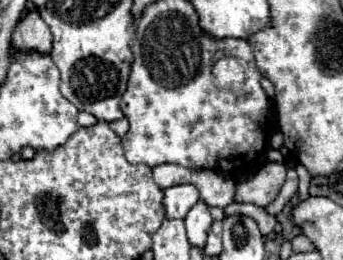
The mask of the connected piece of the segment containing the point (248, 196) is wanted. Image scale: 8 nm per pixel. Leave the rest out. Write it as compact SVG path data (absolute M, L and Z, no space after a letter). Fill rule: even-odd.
M265 163L251 179L235 185L235 203L253 203L267 207L273 203L285 183L287 167L283 163Z

